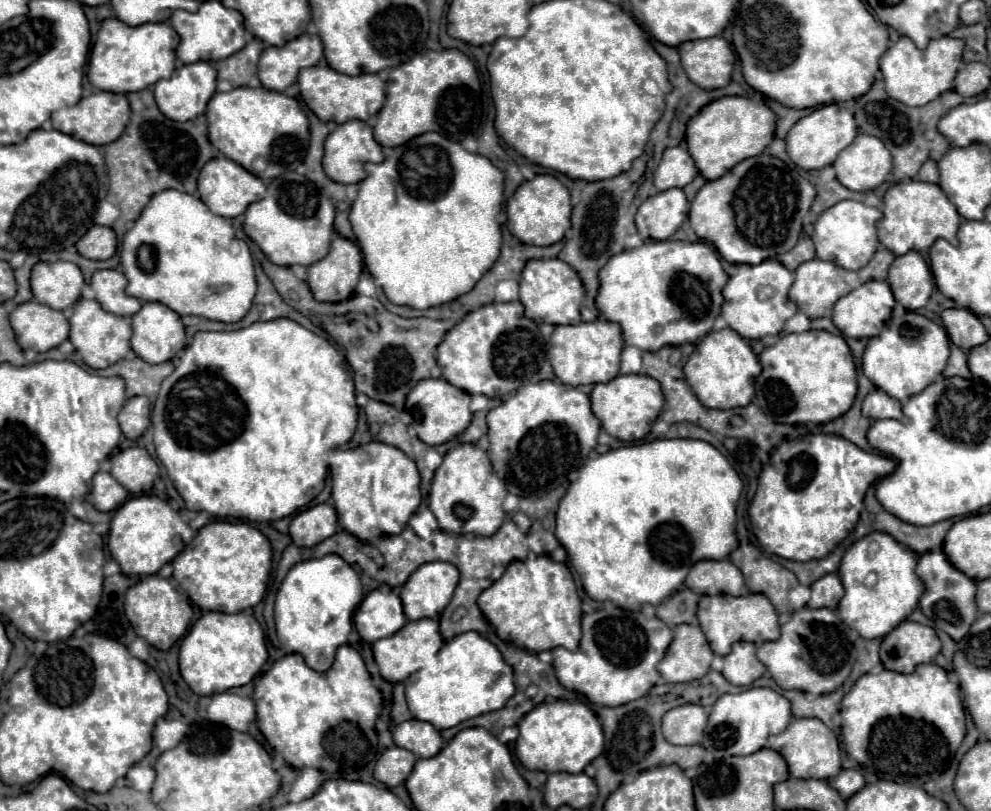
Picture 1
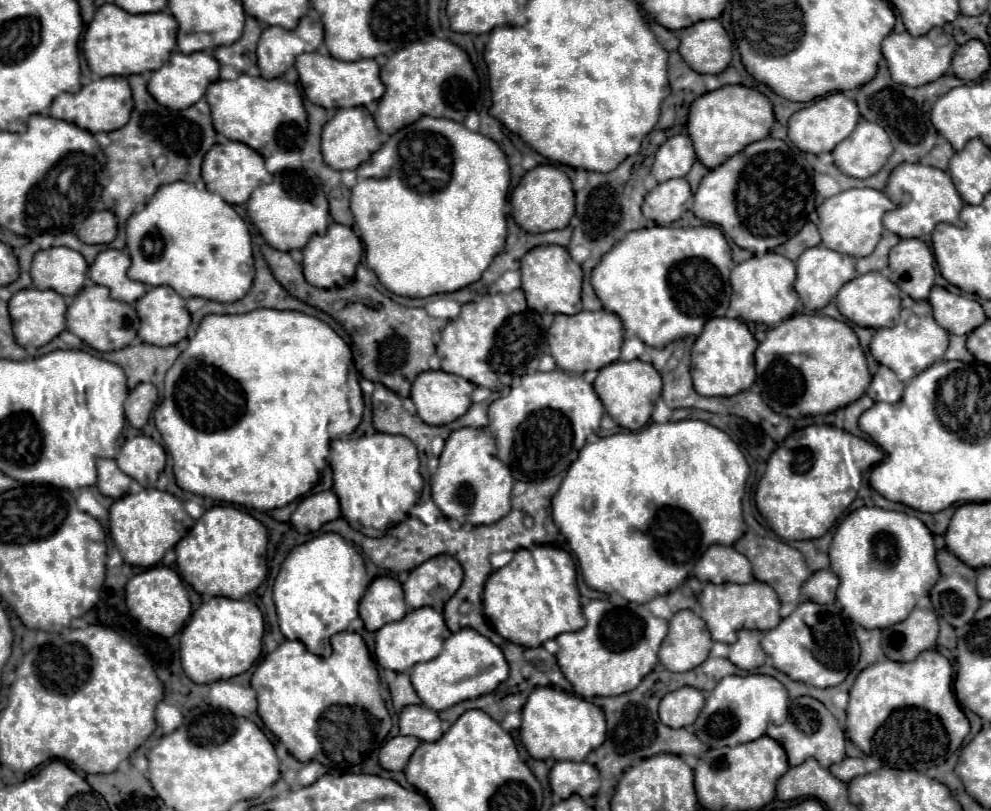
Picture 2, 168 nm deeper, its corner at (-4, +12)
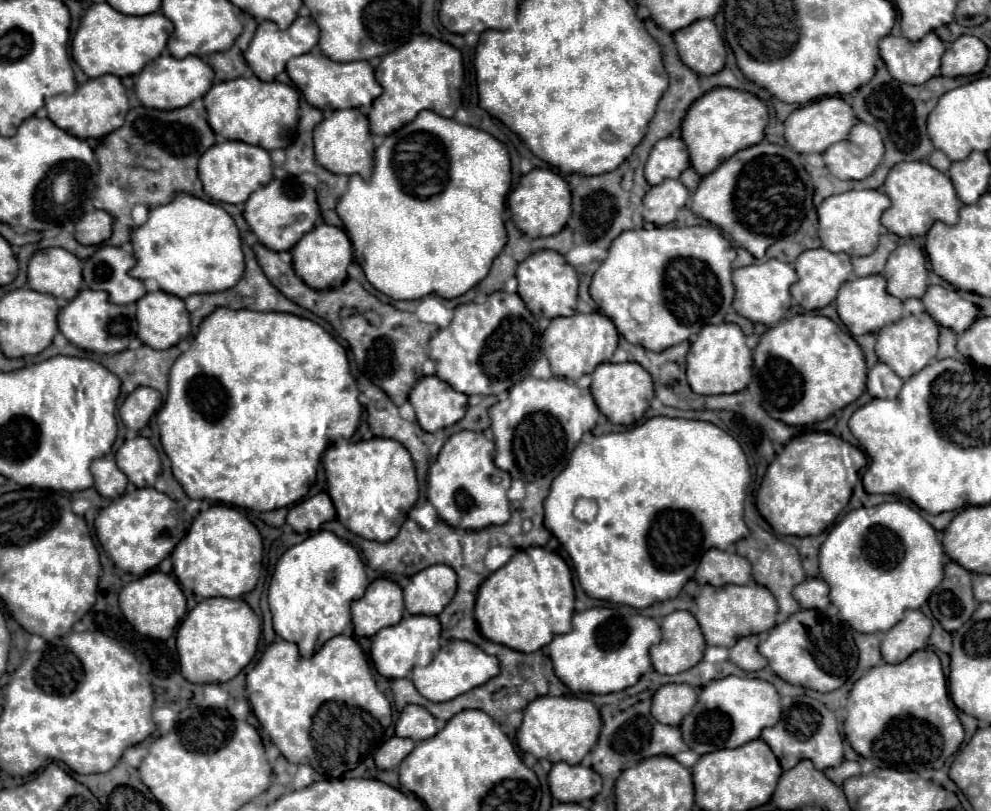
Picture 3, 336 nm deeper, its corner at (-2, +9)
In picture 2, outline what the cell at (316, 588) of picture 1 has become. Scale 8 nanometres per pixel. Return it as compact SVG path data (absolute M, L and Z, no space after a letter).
M321 534L301 546L295 546L285 562L281 564L279 576L273 584L273 600L279 616L279 628L287 640L299 640L307 646L309 652L317 656L331 656L331 636L347 630L349 622L359 616L357 604L365 588L369 586L369 578L365 572L365 564L361 554L339 534Z

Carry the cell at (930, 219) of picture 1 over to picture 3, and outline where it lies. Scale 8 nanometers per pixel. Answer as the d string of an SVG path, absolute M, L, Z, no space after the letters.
M925 161L897 163L887 175L883 191L891 199L891 207L883 213L881 223L899 237L925 235L935 221L943 221L945 225L955 225L959 221L957 213L963 203L959 201L949 175L937 171Z

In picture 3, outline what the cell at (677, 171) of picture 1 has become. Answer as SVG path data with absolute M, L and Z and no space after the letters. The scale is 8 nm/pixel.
M661 139L653 145L645 163L645 179L649 185L659 185L665 179L677 179L689 167L687 147L681 139Z

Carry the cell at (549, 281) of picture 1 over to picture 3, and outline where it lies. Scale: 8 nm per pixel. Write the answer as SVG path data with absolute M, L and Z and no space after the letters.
M537 251L531 253L525 261L517 265L517 281L519 281L519 297L527 305L527 309L535 315L567 317L575 313L577 305L577 271L565 261L565 257L557 251Z

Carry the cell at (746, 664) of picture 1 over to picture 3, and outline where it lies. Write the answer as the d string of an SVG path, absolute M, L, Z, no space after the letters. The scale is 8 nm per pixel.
M757 635L743 637L739 643L735 643L735 647L729 649L729 659L743 671L759 671L767 665L767 659L763 659L763 655L757 651L757 639Z

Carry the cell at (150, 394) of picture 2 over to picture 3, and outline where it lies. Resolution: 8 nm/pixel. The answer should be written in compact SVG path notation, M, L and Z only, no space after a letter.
M137 387L133 393L127 395L125 403L119 407L119 417L125 427L133 431L141 431L151 415L161 407L163 399L161 393L153 387Z

